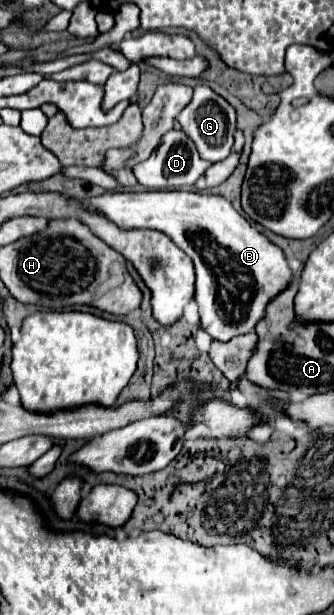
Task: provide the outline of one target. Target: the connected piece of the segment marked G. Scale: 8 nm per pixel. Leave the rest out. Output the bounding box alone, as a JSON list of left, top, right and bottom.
[177,84,235,164]

